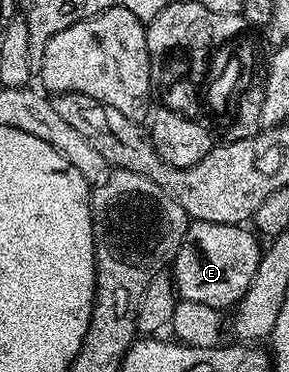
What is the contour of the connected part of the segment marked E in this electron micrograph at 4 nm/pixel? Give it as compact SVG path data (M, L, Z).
M191 221L187 225L184 240L172 263L174 289L178 291L179 299L196 300L196 304L208 304L220 311L225 311L226 306L237 307L244 292L248 292L248 284L252 284L252 276L256 276L258 262L263 256L263 251L258 250L257 240L259 241L259 239L249 229L247 229L248 231L246 229L245 225L233 226L232 224L212 224L211 222Z

